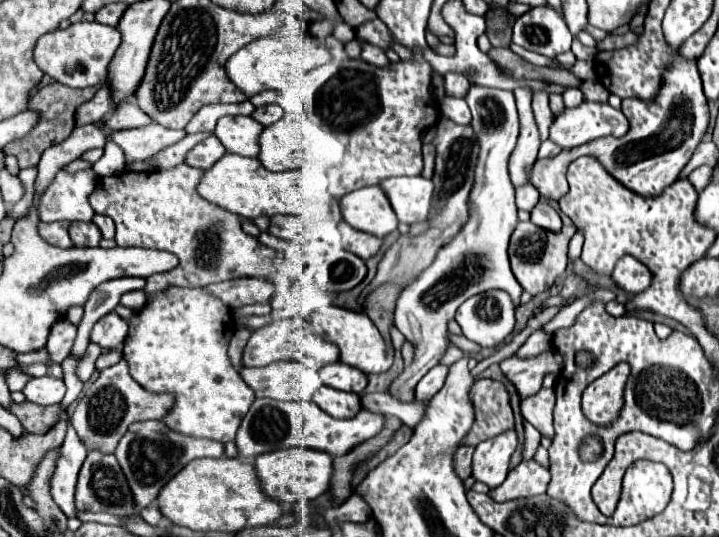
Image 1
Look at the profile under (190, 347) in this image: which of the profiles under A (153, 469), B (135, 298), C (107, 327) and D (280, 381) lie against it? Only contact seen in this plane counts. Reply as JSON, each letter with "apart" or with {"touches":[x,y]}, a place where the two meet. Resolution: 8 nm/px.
{"A":{"touches":[190,435]},"B":{"touches":[142,307]},"C":{"touches":[127,334]},"D":{"touches":[246,383]}}

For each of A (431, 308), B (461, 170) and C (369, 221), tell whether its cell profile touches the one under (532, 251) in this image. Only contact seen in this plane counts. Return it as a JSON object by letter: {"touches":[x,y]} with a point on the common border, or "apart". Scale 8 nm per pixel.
{"A":{"touches":[509,260]},"B":"apart","C":"apart"}

